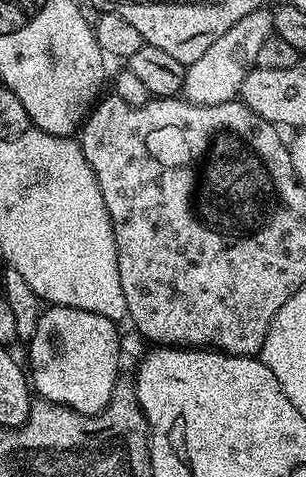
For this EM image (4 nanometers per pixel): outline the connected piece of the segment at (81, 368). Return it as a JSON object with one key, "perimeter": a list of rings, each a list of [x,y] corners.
{"perimeter":[[[49,305],[43,311],[40,322],[36,322],[36,334],[28,342],[30,364],[28,376],[32,388],[41,399],[63,404],[65,408],[76,410],[85,416],[95,416],[108,406],[114,388],[120,382],[118,376],[118,355],[122,348],[118,345],[118,328],[115,321],[104,318],[104,314],[92,314],[92,310],[76,310],[72,306]]]}

